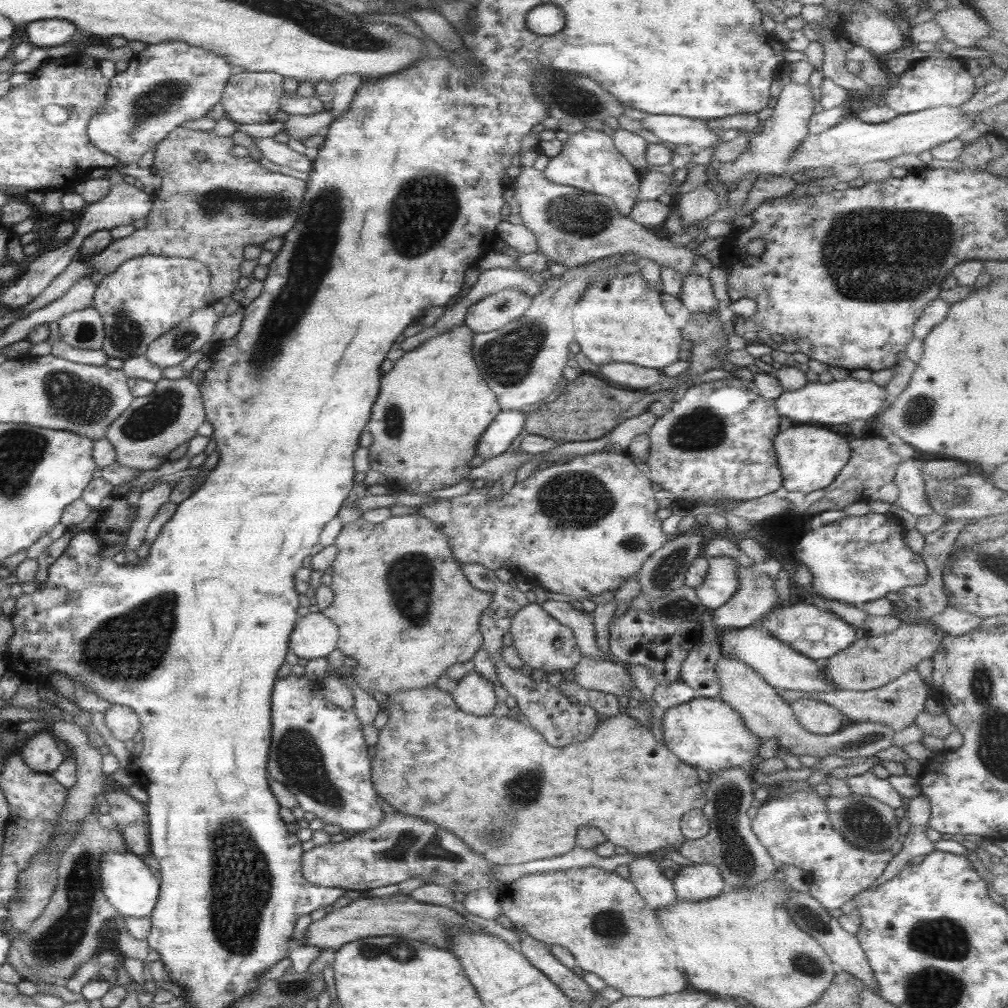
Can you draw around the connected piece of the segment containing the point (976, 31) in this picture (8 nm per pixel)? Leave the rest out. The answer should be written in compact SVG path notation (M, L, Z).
M966 3L935 11L930 20L940 26L943 41L953 42L956 48L969 48L979 38L990 36L988 24Z

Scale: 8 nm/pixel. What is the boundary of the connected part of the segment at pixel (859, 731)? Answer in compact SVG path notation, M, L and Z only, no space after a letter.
M719 656L715 666L717 677L717 698L731 707L743 726L757 736L761 741L775 740L778 750L787 750L793 756L812 756L818 759L823 756L839 756L839 758L853 758L854 756L872 756L877 751L890 746L894 732L888 726L874 722L845 723L841 729L833 734L813 734L803 730L803 727L793 717L790 704L783 702L773 688L755 674L747 664L731 658Z

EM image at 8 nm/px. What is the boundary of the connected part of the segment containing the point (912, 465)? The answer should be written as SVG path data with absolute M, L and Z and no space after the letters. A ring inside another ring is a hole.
M916 457L899 461L895 467L893 478L890 480L895 484L898 490L894 504L899 506L901 510L905 510L905 512L909 512L909 514L913 514L913 516L917 516L918 518L932 513L930 504L925 496L924 476L920 471L922 463L923 462Z

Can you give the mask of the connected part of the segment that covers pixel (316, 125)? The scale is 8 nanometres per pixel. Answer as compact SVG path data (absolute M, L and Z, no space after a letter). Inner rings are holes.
M323 111L310 114L309 116L291 116L283 121L284 130L288 140L301 140L309 136L324 134L328 125L333 121L331 111Z

